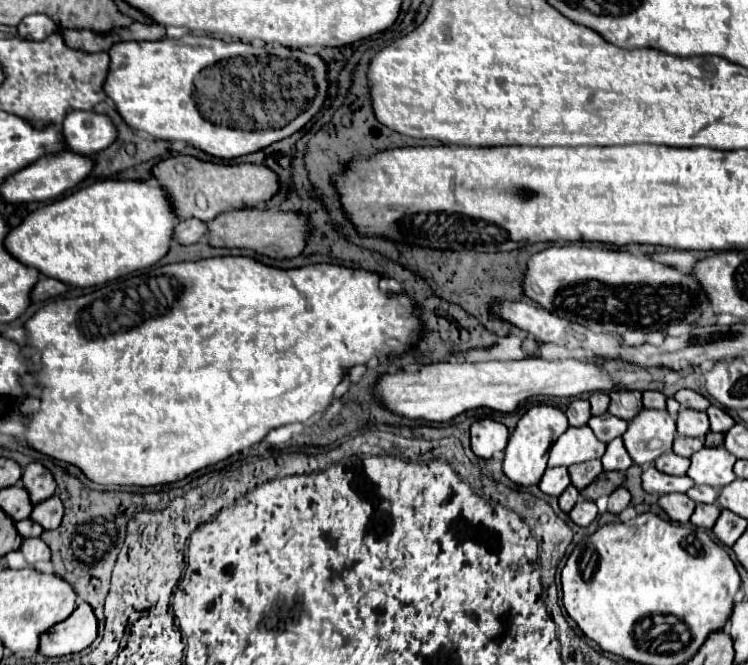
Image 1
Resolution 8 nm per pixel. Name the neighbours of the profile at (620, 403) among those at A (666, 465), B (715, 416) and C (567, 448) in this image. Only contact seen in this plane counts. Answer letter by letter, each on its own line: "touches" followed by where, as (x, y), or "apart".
A: apart
B: apart
C: apart

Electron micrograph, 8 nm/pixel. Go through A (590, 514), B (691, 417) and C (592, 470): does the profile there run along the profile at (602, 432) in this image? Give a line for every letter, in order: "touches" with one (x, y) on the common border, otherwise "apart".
A: apart
B: apart
C: apart

